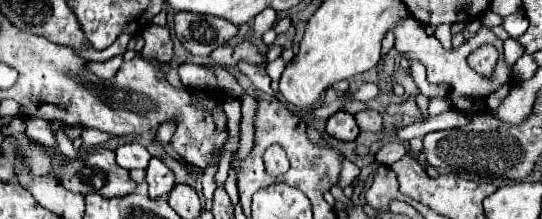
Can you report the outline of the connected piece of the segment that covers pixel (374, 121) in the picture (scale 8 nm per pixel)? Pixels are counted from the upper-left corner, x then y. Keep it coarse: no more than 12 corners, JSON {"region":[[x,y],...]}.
{"region":[[365,109],[355,113],[361,131],[383,133],[383,117]]}

